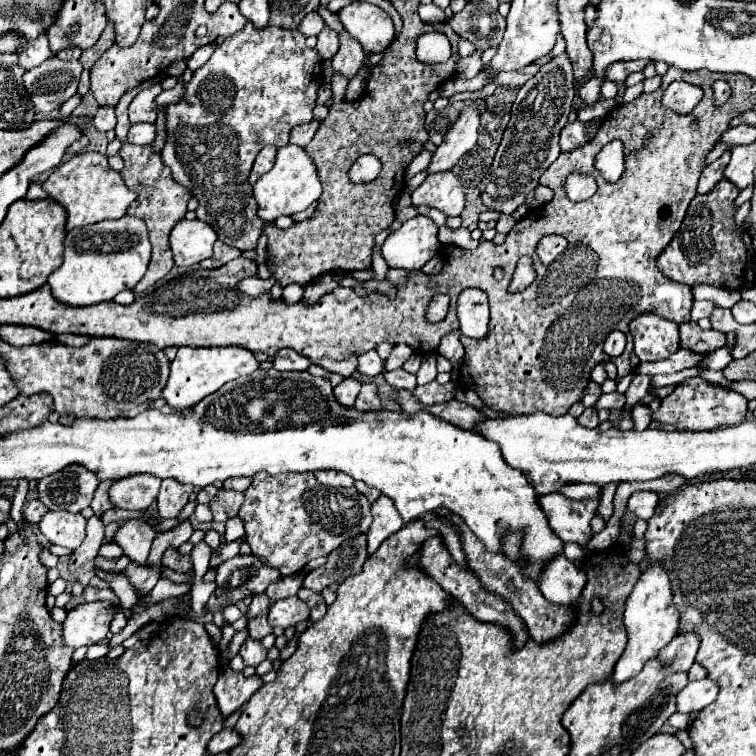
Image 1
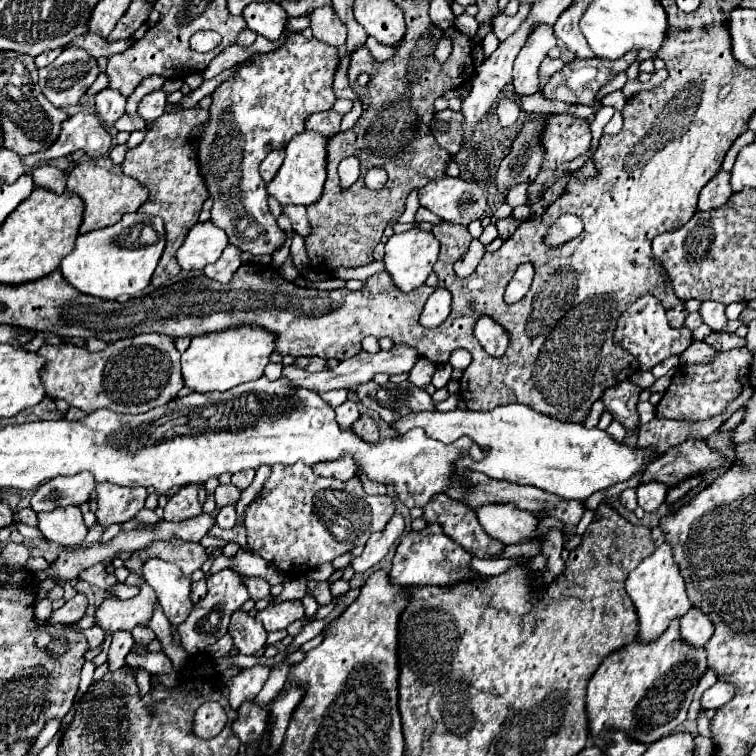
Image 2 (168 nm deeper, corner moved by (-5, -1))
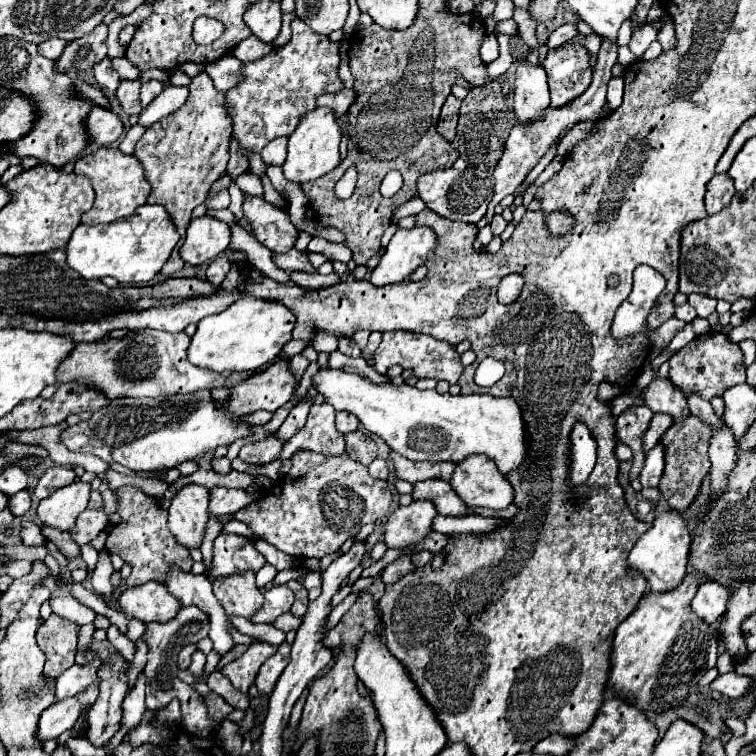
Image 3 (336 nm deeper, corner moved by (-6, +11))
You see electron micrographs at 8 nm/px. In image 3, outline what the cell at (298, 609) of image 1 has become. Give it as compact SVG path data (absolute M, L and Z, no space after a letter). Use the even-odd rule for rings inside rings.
M282 584L282 586L272 586L266 594L264 594L266 602L262 606L260 612L256 612L256 616L252 616L252 622L260 622L260 624L272 624L280 614L288 612L290 606L294 604L294 592Z

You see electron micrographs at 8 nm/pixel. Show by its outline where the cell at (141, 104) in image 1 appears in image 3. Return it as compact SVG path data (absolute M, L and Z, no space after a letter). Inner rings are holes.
M150 80L146 84L142 84L142 92L140 92L140 100L142 100L142 106L148 106L162 90L166 88L164 82L160 80Z

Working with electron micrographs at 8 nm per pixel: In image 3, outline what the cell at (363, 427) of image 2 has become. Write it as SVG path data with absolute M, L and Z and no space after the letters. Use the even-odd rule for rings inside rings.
M362 428L348 432L346 434L346 452L352 460L362 462L364 466L368 466L374 458L376 458L376 442L372 440L372 436L368 432L364 432Z

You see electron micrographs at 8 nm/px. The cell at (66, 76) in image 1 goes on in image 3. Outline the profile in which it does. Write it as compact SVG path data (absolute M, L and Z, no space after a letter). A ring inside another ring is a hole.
M98 24L90 34L68 42L60 58L54 60L56 72L60 74L70 72L70 70L86 72L94 64L104 60L106 58L106 34L108 34L108 26Z

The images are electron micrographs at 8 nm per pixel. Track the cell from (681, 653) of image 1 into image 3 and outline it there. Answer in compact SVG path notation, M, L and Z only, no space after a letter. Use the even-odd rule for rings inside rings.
M708 580L698 586L698 592L692 598L690 606L706 624L714 624L724 614L726 600L728 600L728 590Z

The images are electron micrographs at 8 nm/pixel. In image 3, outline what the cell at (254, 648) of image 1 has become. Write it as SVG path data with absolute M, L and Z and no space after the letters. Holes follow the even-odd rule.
M246 572L244 576L226 576L224 580L214 580L214 594L226 610L228 618L240 616L250 620L264 604L264 596L256 588L252 572Z

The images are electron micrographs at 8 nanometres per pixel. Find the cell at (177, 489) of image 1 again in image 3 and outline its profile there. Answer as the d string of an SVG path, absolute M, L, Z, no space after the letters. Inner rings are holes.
M198 484L182 486L168 508L168 528L186 546L200 548L208 522L208 490Z

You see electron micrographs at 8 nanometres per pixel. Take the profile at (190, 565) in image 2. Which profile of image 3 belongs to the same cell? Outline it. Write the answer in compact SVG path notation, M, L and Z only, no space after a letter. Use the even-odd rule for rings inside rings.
M124 486L116 490L116 496L120 500L118 514L122 516L122 522L110 530L106 540L106 550L110 554L118 554L126 564L132 566L132 574L126 580L126 586L140 586L148 580L166 580L168 564L178 564L184 572L192 568L190 550L182 546L174 534L168 528L168 510L160 508L154 498L146 496L136 486Z

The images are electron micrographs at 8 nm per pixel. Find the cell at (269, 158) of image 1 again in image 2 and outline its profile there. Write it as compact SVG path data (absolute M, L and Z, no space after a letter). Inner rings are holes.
M273 150L267 154L267 158L261 162L261 176L265 182L269 182L271 178L275 178L277 170L281 168L285 158L285 150Z

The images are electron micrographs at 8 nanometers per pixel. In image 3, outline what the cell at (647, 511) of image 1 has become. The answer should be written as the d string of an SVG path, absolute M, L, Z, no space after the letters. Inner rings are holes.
M656 444L646 454L646 462L640 472L642 488L656 488L662 478L662 472L664 472L664 448L662 448L662 444Z

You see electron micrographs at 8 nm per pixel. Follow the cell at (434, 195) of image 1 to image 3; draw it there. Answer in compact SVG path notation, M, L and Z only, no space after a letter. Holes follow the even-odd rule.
M466 168L466 170L434 170L428 174L422 174L418 178L418 196L426 202L430 210L436 214L448 218L448 220L462 220L462 222L472 222L476 224L488 208L488 202L492 198L492 182L486 172Z

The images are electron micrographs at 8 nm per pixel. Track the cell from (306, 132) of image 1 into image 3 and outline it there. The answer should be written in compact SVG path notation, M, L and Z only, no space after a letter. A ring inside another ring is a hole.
M344 88L342 92L336 92L336 94L322 94L316 100L316 104L324 106L324 108L330 108L334 112L334 116L340 118L342 114L346 114L346 110L352 106L354 100L356 100L356 92Z

